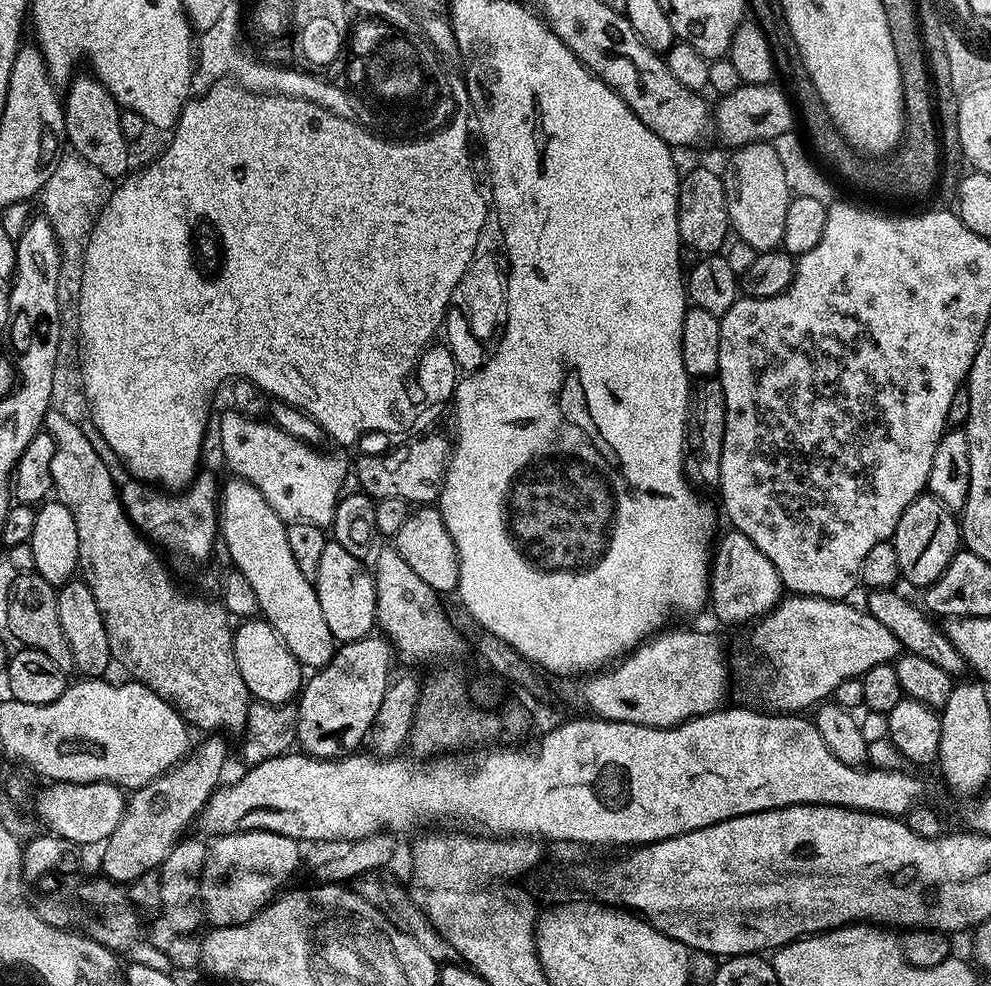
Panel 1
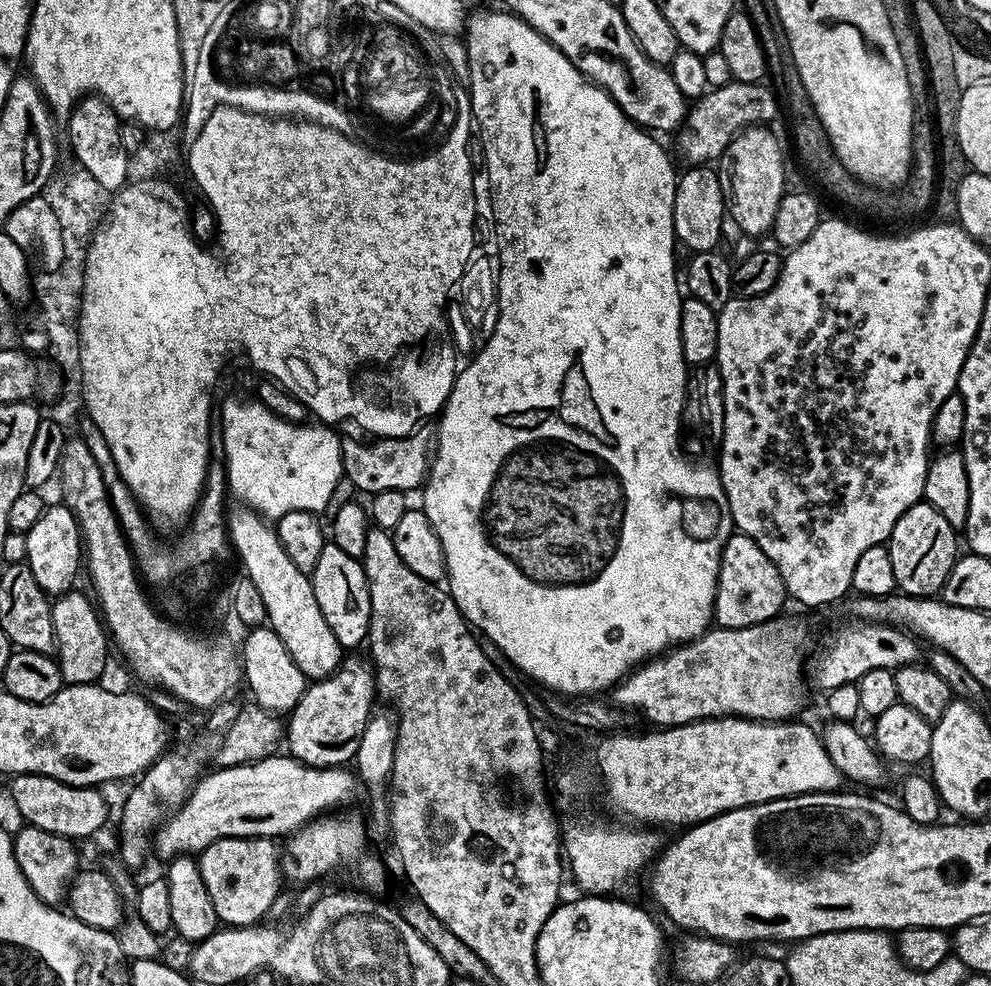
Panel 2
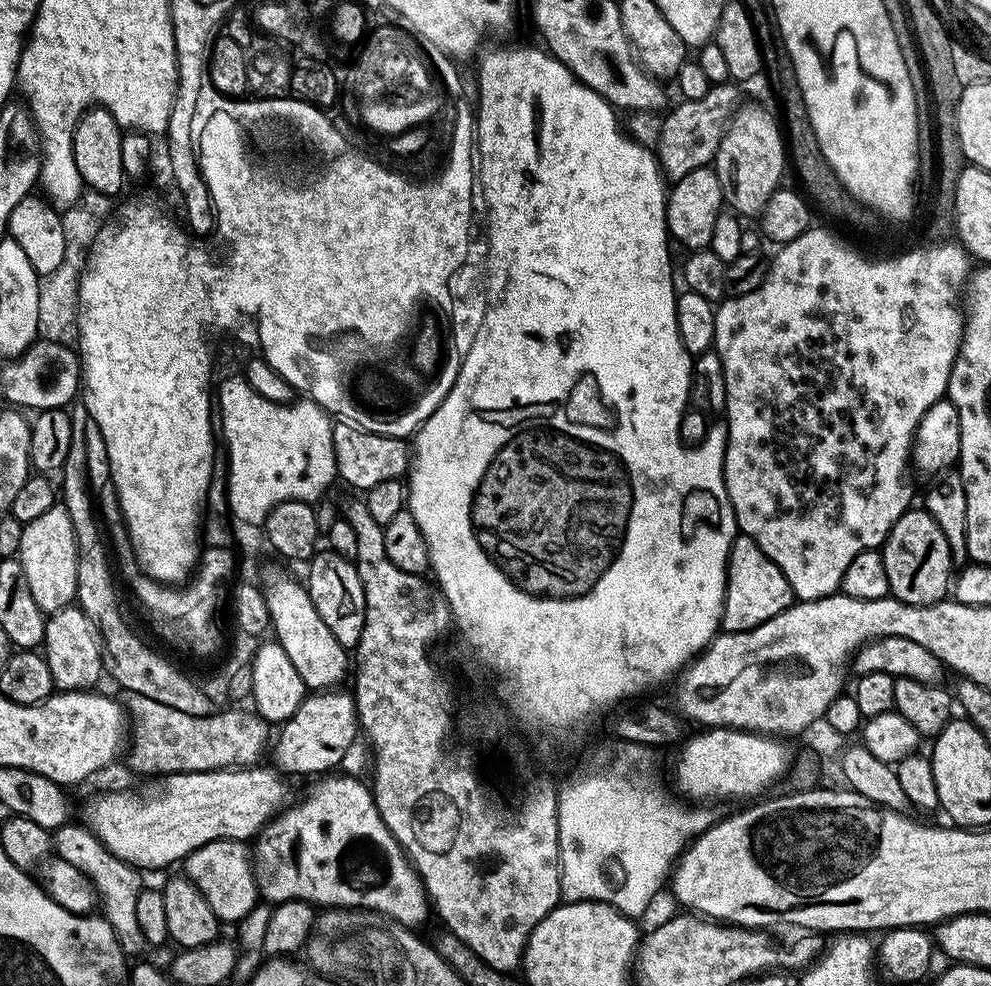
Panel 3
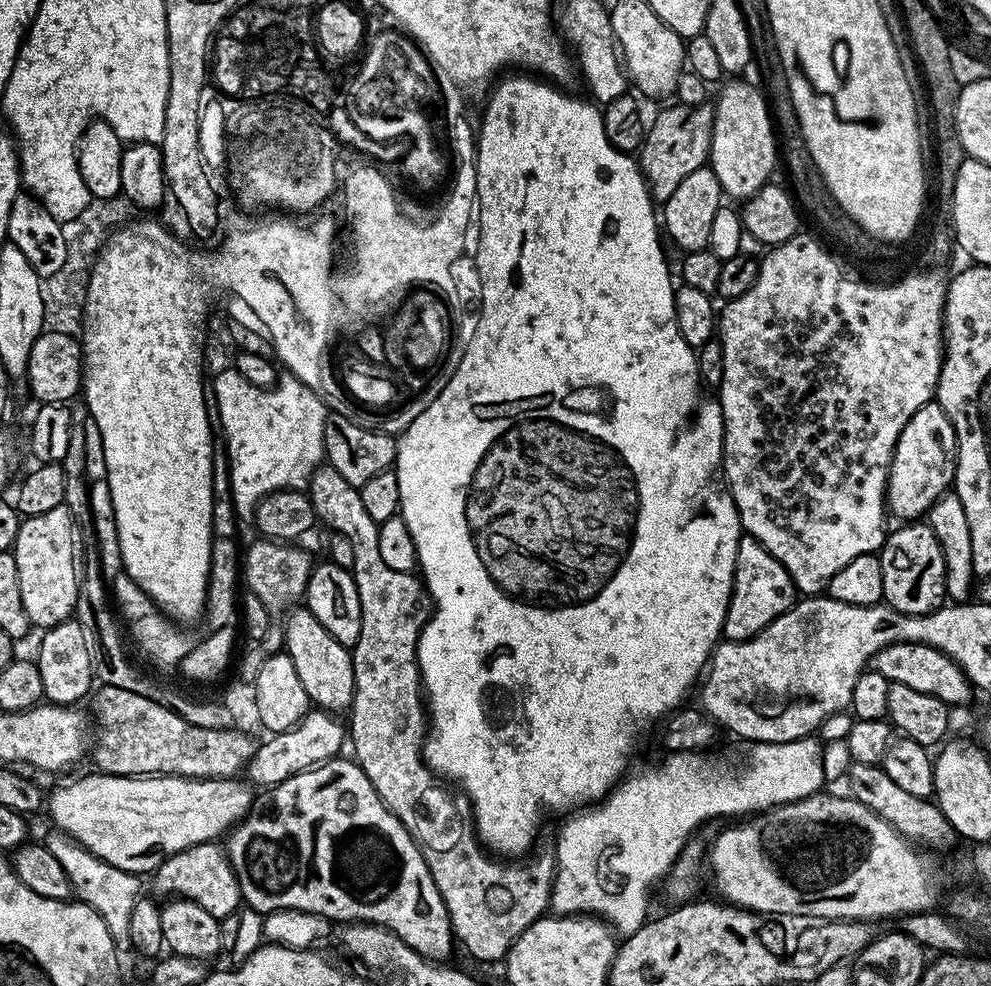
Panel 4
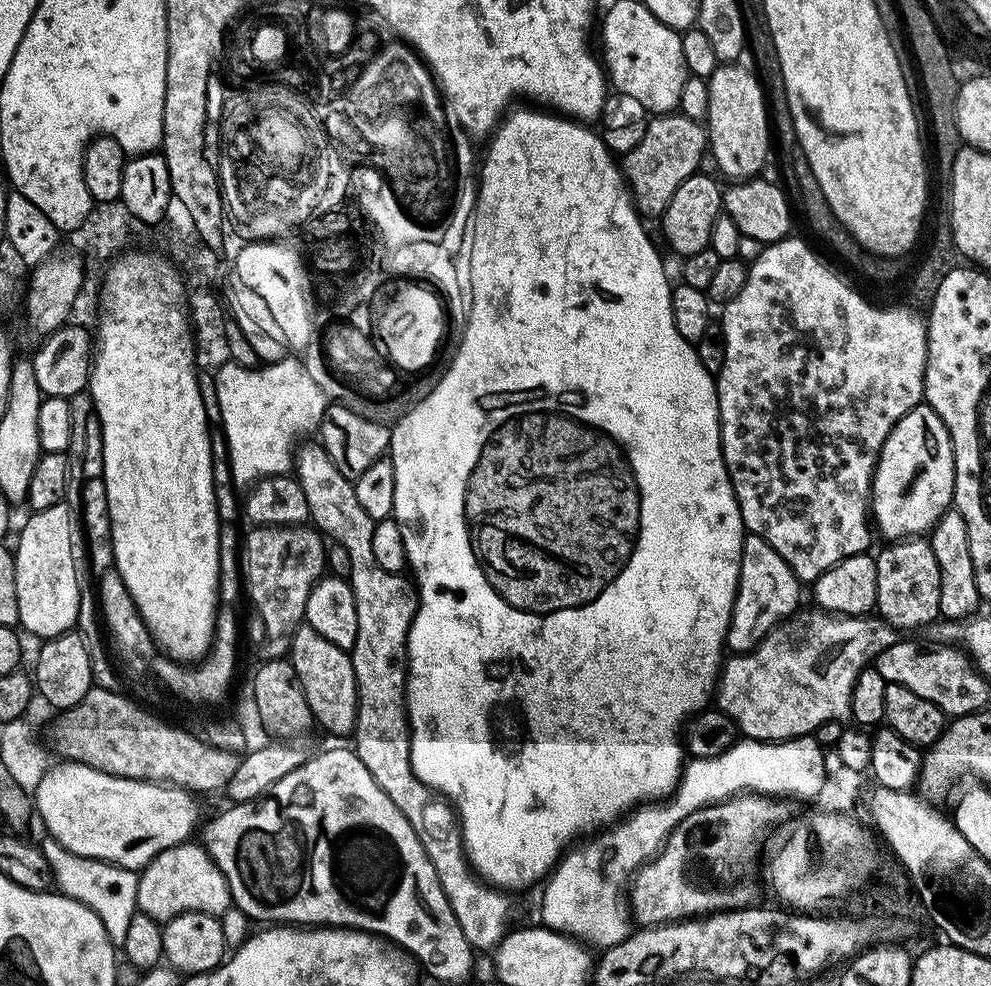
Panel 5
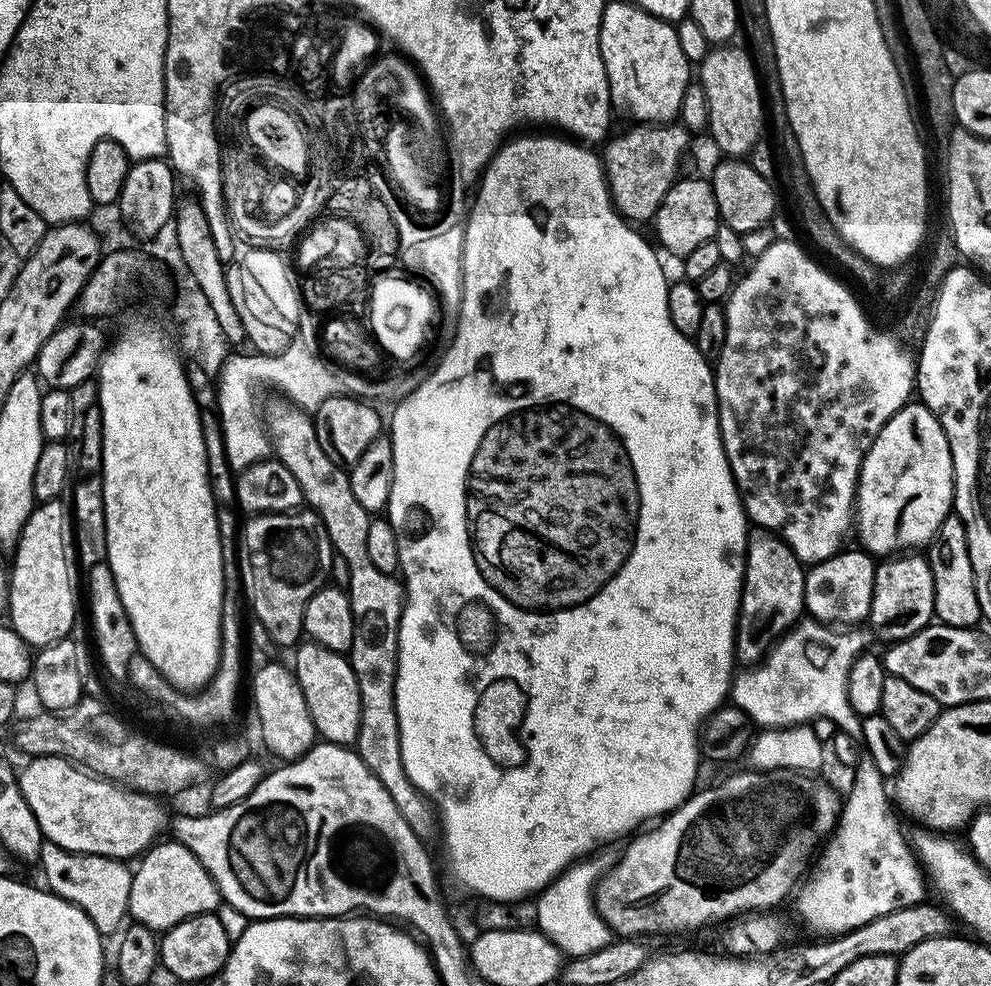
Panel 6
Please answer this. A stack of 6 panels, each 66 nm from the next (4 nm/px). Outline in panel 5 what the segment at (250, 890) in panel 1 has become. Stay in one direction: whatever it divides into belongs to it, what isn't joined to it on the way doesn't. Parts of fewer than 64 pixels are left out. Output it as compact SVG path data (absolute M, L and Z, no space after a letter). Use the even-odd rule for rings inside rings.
M203 843L175 844L158 854L139 873L136 906L150 918L167 922L183 912L205 912L217 918L233 907L230 886Z

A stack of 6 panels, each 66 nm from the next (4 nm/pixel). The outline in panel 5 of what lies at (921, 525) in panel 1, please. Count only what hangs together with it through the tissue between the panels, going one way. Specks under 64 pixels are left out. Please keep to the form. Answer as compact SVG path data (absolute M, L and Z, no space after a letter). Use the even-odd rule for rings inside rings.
M905 538L884 547L888 548L882 549L876 556L878 594L875 611L897 630L924 628L932 623L935 625L941 619L938 602L940 575L931 543L924 538Z

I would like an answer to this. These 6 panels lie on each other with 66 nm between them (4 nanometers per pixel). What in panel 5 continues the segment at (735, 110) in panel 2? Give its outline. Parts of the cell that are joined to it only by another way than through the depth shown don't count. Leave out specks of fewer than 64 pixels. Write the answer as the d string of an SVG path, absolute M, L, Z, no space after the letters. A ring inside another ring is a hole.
M679 112L656 114L644 128L640 141L622 156L622 171L632 194L632 203L636 205L641 217L663 217L674 190L686 182L686 178L701 171L700 163L709 151L708 130L701 121L686 118Z

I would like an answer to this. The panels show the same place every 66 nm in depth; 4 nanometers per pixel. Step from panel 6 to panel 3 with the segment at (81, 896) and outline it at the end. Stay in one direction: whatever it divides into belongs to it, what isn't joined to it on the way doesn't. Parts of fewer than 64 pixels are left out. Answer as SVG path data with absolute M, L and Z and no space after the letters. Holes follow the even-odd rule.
M69 822L54 832L54 852L61 856L70 866L78 866L86 878L96 888L99 903L104 904L102 915L108 921L109 926L116 932L120 943L120 949L125 957L132 958L145 951L146 945L142 930L138 930L137 903L138 894L142 887L141 873L132 865L120 860L92 833L92 829L83 823ZM81 824L81 825L80 825Z

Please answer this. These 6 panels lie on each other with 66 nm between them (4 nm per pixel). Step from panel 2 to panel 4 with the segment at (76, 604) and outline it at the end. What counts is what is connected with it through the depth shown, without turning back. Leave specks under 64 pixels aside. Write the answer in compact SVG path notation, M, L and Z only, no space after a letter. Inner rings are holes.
M69 618L61 624L47 629L40 640L40 653L34 656L38 672L42 674L44 700L50 704L76 706L84 695L87 697L94 688L94 669L92 667L93 641L79 620Z

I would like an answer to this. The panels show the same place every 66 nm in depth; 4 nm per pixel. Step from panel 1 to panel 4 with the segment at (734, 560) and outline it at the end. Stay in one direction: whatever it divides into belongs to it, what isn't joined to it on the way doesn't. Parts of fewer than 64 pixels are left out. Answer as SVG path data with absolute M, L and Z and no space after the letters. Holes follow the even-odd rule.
M741 535L736 551L736 569L732 579L732 596L728 600L728 609L724 619L724 640L749 640L774 622L783 612L787 612L797 599L796 587L790 574L774 554L767 552L750 535Z

